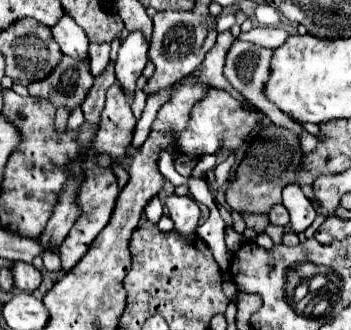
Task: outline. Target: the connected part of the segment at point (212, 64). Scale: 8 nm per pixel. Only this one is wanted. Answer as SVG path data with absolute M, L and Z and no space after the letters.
M230 30L222 32L222 34L218 36L218 40L216 40L214 48L206 54L204 62L194 70L194 76L196 76L200 82L210 84L212 88L228 90L235 99L243 104L245 110L249 112L257 112L254 110L255 108L244 98L244 96L228 84L228 80L226 80L226 78L224 78L224 74L222 74L224 56L226 56L226 50L228 50L228 46L230 46L232 42L234 42L234 38L232 38Z

